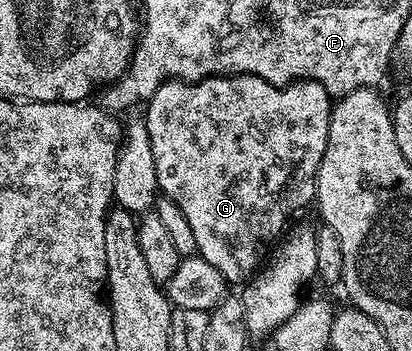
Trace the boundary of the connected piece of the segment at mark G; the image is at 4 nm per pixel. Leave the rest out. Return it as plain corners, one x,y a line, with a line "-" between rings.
247,73
207,77
203,81
190,83
168,79
157,87
151,100
146,102
145,122
153,147
153,158
156,160
158,192
166,200
175,201
177,207
181,207
182,213
185,214
185,220
189,222
189,227
193,231
193,240
197,243
198,256
203,257
205,263
213,263
213,267
217,267
217,271
221,271
221,275
229,283
246,282
264,264
269,250
280,240
281,234
288,228
289,222
292,220
290,217
298,209
303,209
307,204
315,201
315,176
321,167
321,159
325,155
325,147
329,139
332,104
331,94
327,93
325,87
321,87
321,83
316,81
292,81
290,85
281,86
269,83
260,77
250,77

